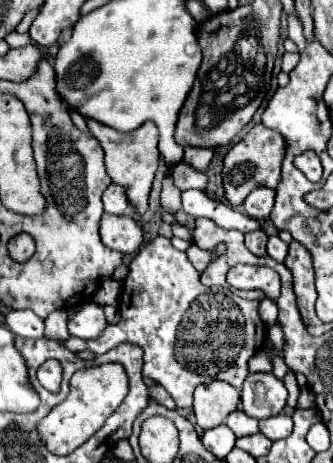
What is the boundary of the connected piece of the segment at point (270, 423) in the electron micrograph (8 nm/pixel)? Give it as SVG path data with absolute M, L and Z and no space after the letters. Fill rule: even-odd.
M277 414L277 416L271 416L271 418L265 418L259 422L259 430L261 434L265 434L269 440L281 440L281 438L287 438L293 430L293 420L291 416L287 414Z

